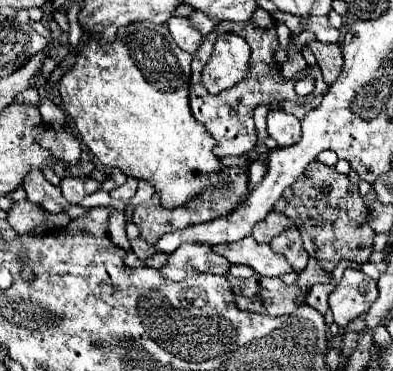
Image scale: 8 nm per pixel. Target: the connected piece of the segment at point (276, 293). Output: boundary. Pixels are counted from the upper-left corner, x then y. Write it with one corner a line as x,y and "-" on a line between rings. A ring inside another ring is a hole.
309,257
307,266
301,273
295,285
285,285
279,277
261,277
261,275
253,275
249,279
239,279
233,275
225,275
225,279
231,283
231,291
235,295
235,303
241,311
249,311
249,313
261,313
261,315
271,315
271,317
279,317
279,315
289,315
295,311
297,305
305,303
305,297
309,293
309,289
315,283
329,283
331,277
319,267
317,259
313,261
313,257

